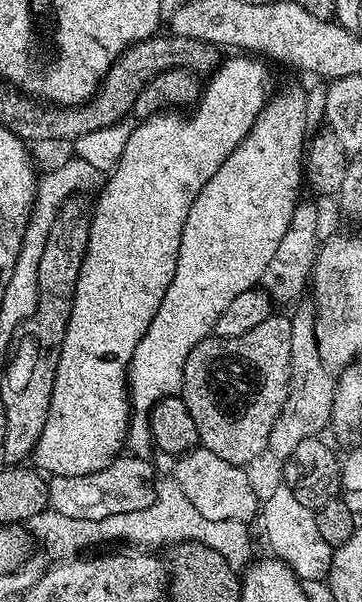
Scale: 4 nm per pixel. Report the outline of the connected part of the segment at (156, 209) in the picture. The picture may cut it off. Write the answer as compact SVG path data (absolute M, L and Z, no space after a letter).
M225 57L214 73L207 79L198 101L195 103L193 112L189 118L183 118L180 114L166 114L168 112L157 112L151 118L143 119L133 128L132 135L126 141L125 151L122 152L121 158L117 160L114 170L107 175L108 183L104 186L104 191L100 194L100 199L96 202L96 210L91 211L90 221L88 224L88 243L84 259L78 272L78 284L74 288L74 308L70 312L70 320L66 324L66 336L62 340L62 352L58 356L58 368L54 376L54 392L50 396L50 408L46 416L46 428L42 428L42 436L38 440L34 451L35 469L51 476L86 476L106 468L118 455L125 449L126 439L128 436L128 424L132 416L132 404L128 392L128 376L132 365L132 357L158 308L162 304L162 296L166 296L166 288L170 288L170 280L174 280L174 272L178 264L178 252L180 251L180 241L182 232L186 224L186 216L198 196L198 192L218 172L218 168L234 152L236 145L241 142L250 132L250 128L256 122L256 117L260 115L264 108L264 103L270 97L268 91L268 70L259 62L259 57L254 58L230 58Z

